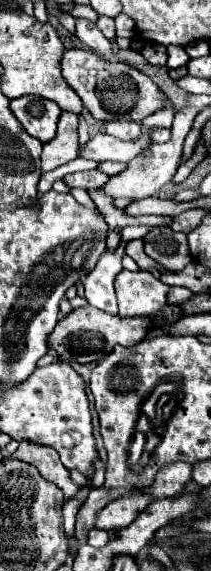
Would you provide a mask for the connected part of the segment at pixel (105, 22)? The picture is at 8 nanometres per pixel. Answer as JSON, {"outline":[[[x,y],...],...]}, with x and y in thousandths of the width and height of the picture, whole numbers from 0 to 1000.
{"outline":[[[464,28],[455,46],[464,46],[474,56],[502,60],[502,67],[540,67],[550,63],[540,60],[540,32],[521,32],[521,28]]]}

